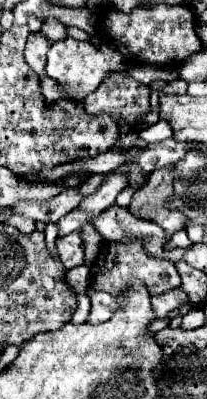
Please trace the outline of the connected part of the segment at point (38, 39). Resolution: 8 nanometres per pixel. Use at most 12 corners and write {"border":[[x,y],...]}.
{"border":[[41,32],[27,38],[25,62],[37,74],[45,72],[51,42]]}

